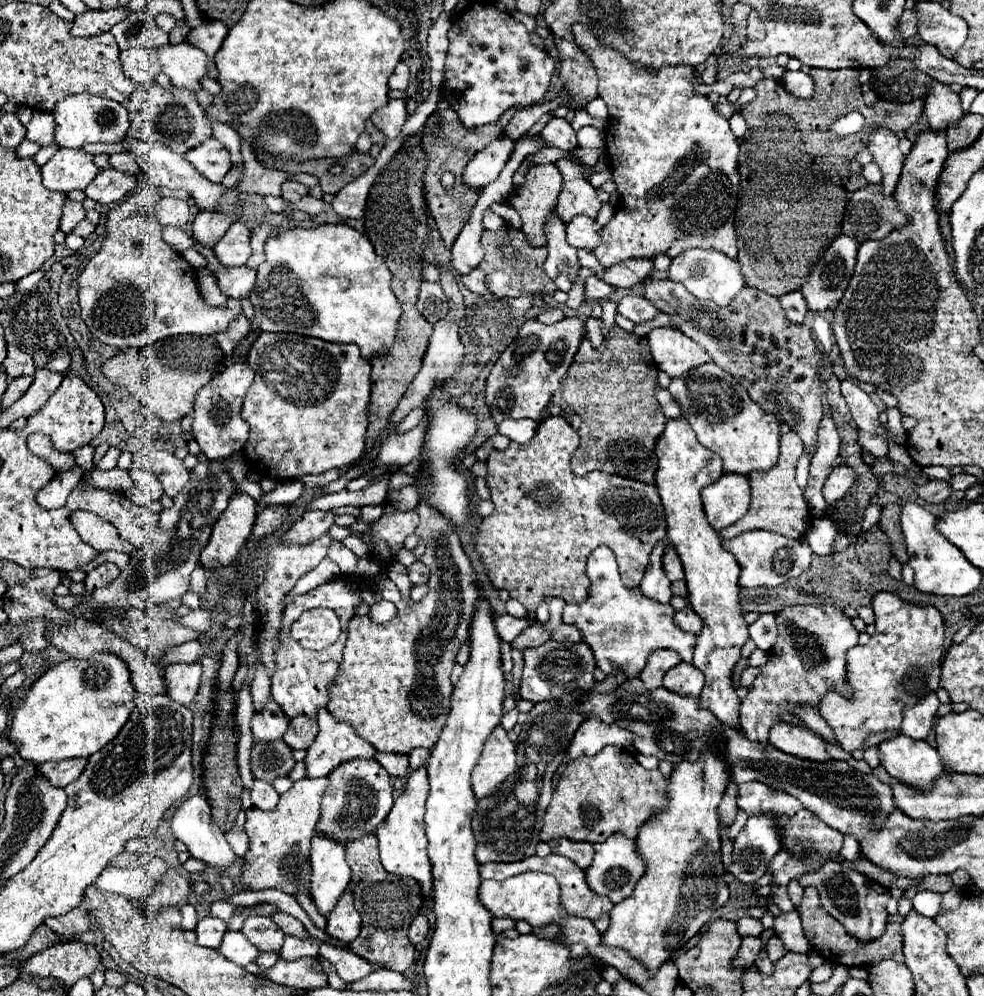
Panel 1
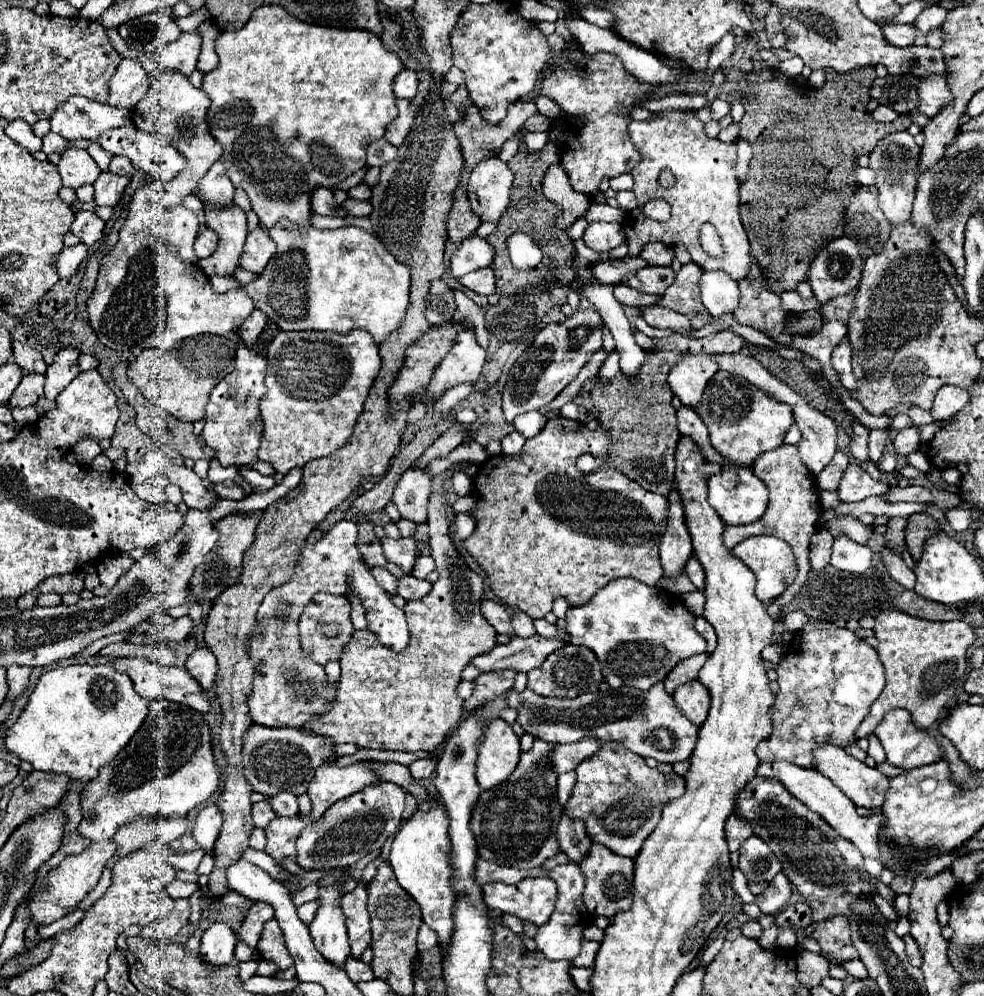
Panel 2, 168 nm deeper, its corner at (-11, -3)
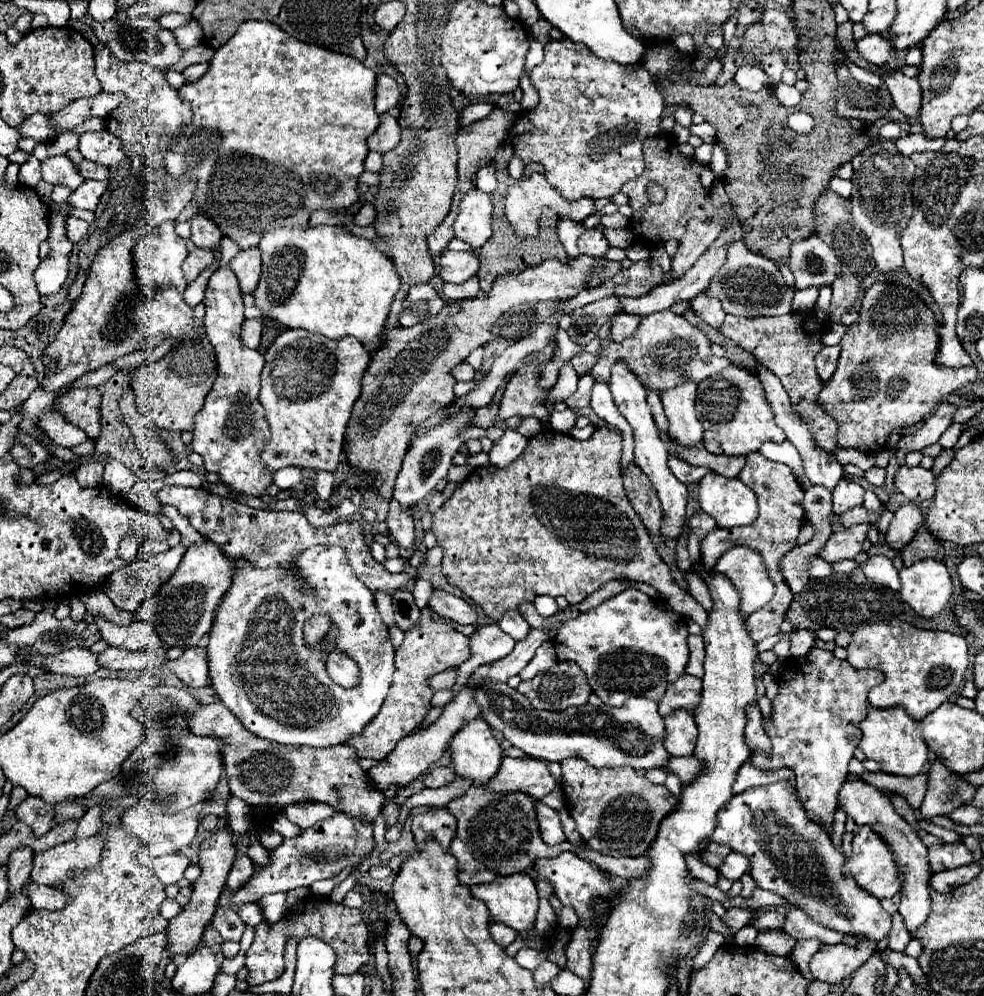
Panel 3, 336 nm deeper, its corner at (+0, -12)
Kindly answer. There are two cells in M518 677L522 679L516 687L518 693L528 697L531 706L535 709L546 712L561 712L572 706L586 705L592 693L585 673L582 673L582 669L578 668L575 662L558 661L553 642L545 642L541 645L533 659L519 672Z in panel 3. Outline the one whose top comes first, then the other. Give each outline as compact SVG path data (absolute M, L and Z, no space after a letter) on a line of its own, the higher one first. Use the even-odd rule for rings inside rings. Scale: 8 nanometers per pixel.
M545 642L537 649L533 659L519 672L518 677L522 680L533 679L537 673L545 672L558 663L553 642Z
M558 661L533 679L522 680L516 690L528 697L535 709L546 712L561 712L572 706L586 705L592 693L585 673L570 661Z

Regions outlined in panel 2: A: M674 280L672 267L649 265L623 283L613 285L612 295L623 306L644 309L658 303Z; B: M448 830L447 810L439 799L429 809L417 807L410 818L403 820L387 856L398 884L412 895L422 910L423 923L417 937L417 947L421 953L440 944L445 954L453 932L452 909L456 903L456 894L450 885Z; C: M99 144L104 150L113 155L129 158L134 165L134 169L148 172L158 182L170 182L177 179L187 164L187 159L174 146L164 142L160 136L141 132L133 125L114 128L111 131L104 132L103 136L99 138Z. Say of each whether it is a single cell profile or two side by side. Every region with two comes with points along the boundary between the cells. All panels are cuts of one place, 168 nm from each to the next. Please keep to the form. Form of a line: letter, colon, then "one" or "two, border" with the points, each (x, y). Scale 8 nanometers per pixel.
A: two, border (623, 283), (630, 285), (638, 291), (644, 291), (647, 294), (659, 297)
B: two, border (423, 923), (436, 934), (439, 943)
C: one

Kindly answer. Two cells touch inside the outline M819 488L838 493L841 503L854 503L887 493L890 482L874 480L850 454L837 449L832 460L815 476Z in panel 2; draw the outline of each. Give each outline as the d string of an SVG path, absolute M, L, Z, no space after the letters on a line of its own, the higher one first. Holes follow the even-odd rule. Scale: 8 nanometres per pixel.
M837 449L830 463L815 476L819 488L836 491L850 461L852 461L850 454L844 452L844 450Z
M852 460L844 471L836 493L841 503L854 503L872 495L887 493L889 485L890 482L886 480L874 480L866 469L861 468L857 461Z

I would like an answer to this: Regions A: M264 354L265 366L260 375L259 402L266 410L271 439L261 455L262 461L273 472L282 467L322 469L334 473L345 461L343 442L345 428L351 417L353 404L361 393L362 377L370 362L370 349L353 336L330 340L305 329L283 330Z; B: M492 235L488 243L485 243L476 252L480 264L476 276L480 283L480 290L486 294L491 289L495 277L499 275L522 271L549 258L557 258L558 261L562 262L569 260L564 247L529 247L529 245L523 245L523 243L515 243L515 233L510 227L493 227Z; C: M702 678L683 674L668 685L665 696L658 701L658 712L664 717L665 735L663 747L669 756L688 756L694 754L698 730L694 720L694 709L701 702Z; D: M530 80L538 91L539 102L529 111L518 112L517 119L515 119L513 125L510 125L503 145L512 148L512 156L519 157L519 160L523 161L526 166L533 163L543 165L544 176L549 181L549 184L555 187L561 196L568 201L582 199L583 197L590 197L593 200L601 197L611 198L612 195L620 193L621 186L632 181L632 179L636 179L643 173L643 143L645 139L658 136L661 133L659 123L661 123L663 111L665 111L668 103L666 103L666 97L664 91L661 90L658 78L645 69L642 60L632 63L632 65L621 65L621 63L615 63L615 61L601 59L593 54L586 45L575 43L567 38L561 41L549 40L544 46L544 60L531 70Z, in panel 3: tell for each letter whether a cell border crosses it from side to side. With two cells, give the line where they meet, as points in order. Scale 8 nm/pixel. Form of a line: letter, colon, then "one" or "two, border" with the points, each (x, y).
A: one
B: one
C: two, border (693, 714), (683, 708), (678, 708), (664, 718)
D: one

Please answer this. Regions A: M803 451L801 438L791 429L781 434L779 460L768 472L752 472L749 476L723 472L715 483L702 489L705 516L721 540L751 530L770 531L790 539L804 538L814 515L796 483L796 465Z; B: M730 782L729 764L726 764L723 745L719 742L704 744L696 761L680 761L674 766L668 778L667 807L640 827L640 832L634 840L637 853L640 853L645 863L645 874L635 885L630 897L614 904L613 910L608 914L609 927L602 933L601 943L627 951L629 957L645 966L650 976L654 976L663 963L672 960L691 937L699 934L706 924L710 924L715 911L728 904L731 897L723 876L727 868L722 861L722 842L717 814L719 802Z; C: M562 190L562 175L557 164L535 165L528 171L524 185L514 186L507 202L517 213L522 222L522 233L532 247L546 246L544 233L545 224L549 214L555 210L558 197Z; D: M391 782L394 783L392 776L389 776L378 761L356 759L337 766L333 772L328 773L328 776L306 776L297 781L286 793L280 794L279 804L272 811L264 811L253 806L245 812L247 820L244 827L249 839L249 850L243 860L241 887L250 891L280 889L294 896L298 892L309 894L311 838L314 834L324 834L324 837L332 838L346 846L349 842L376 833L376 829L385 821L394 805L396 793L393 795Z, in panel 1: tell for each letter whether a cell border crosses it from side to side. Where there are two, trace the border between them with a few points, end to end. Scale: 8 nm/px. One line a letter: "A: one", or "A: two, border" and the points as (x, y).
A: two, border (748, 476), (750, 501), (746, 512), (719, 532)
B: one
C: one
D: two, border (328, 776), (329, 784), (320, 799), (319, 817), (315, 826), (316, 833)

